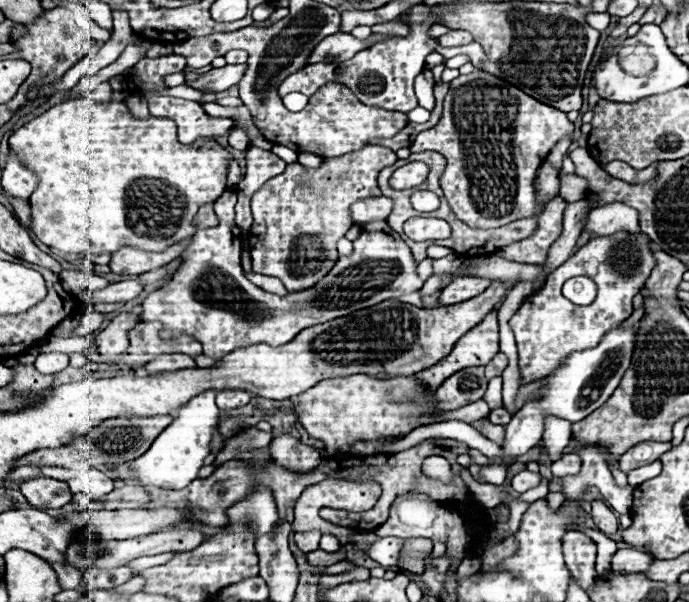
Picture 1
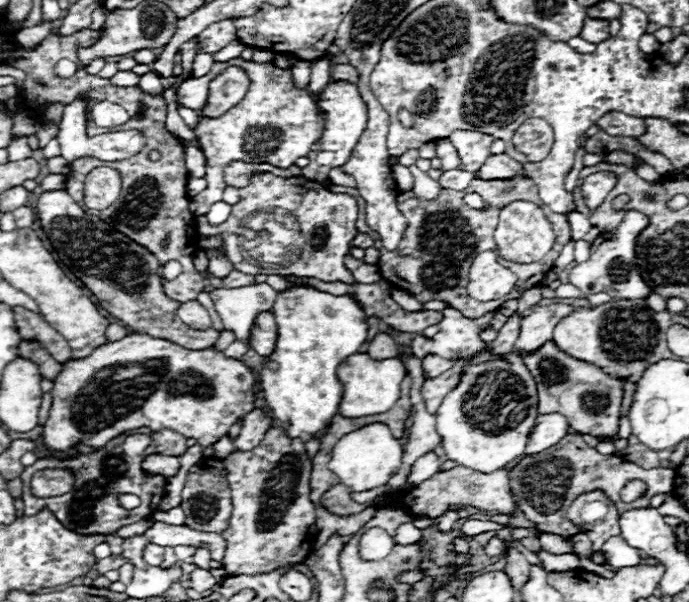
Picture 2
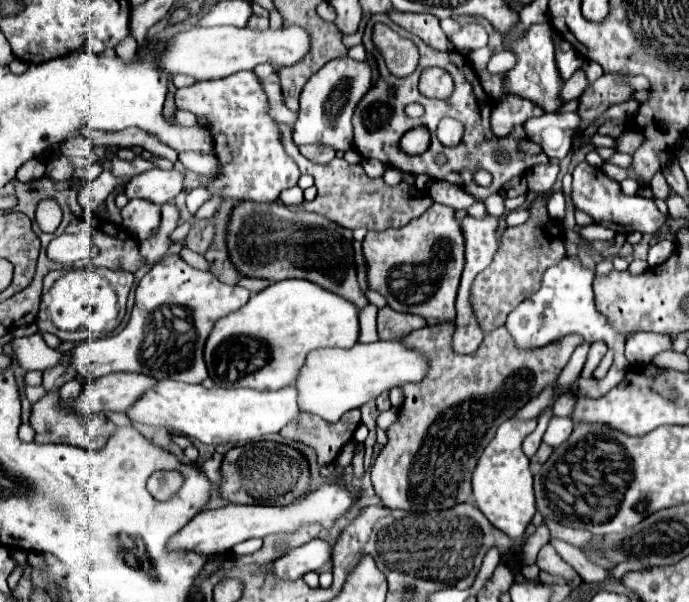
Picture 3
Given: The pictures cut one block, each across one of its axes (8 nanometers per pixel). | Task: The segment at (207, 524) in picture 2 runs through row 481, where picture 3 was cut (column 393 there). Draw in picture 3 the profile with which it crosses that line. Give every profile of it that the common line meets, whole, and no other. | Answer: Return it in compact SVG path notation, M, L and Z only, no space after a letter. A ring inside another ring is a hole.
M278 124L278 126L282 128L282 140L286 144L286 150L290 152L290 156L294 156L300 172L312 174L312 178L316 180L318 196L312 202L302 204L300 208L306 208L308 212L318 212L350 230L356 228L386 230L390 226L400 228L430 208L432 198L428 194L416 194L416 188L404 182L398 186L388 186L384 184L382 178L368 178L360 164L350 164L344 158L334 158L328 164L314 164L306 160L304 156L298 154L298 146L292 142L292 126L286 124Z

